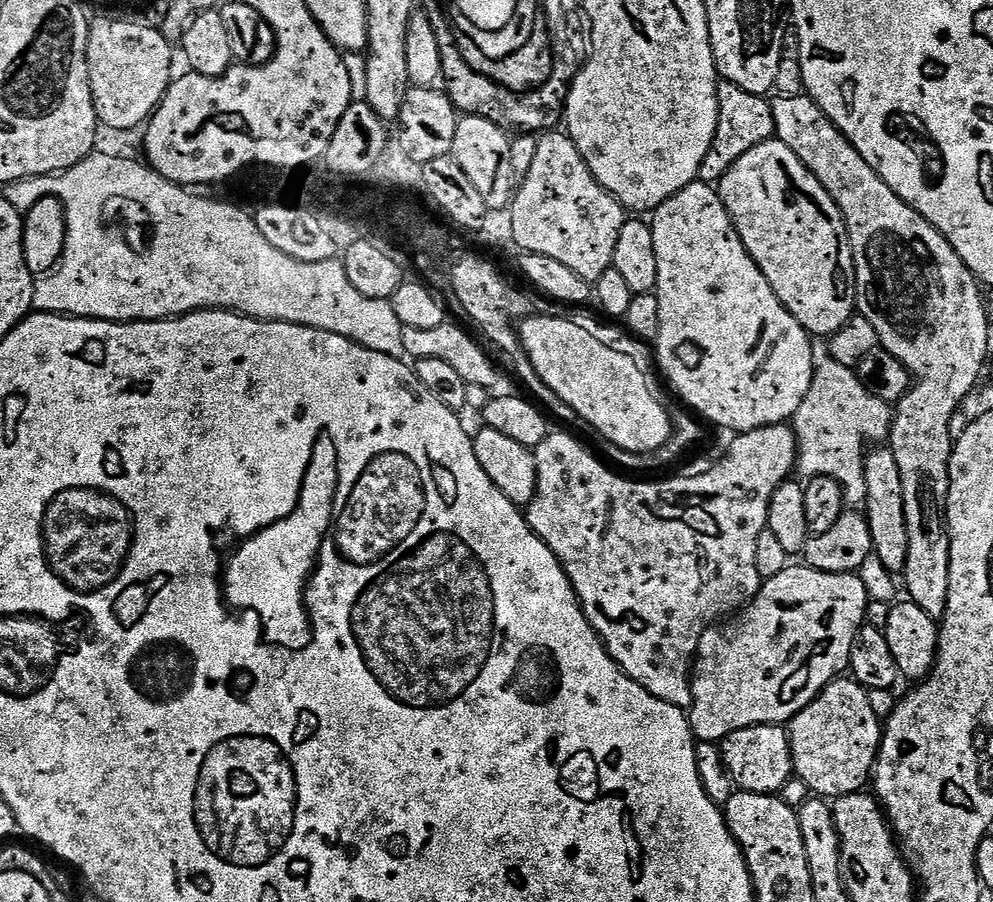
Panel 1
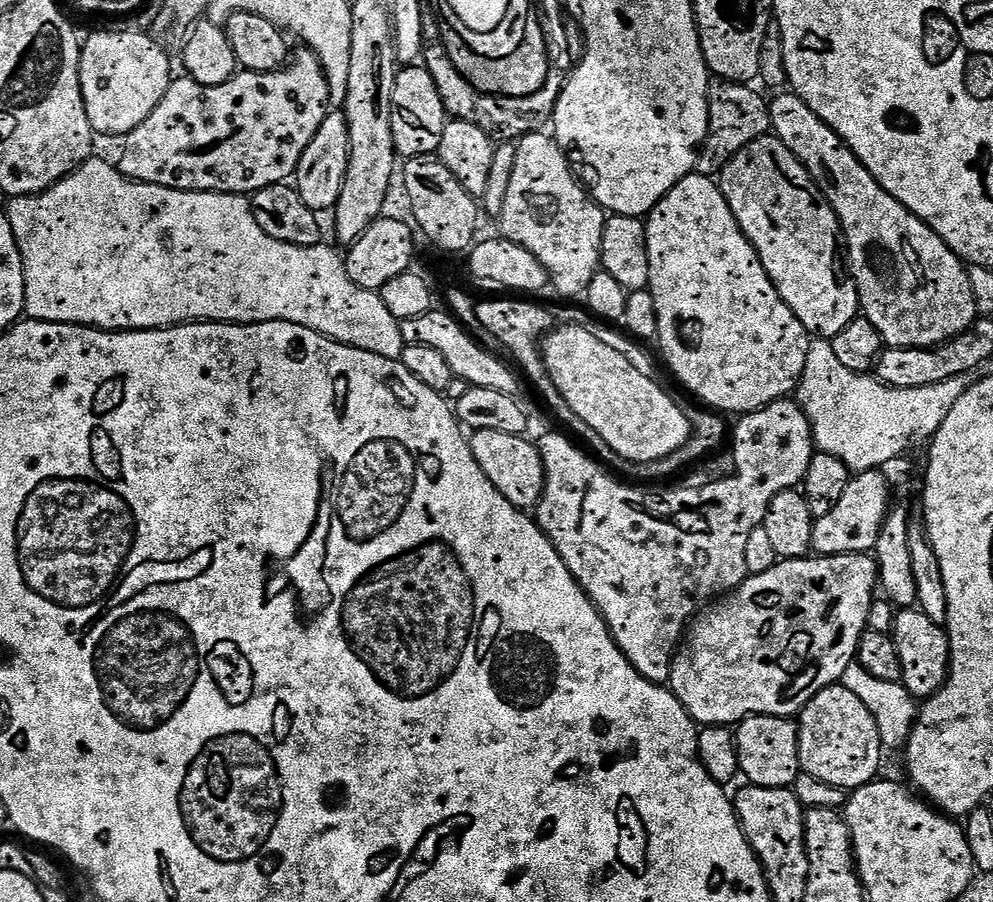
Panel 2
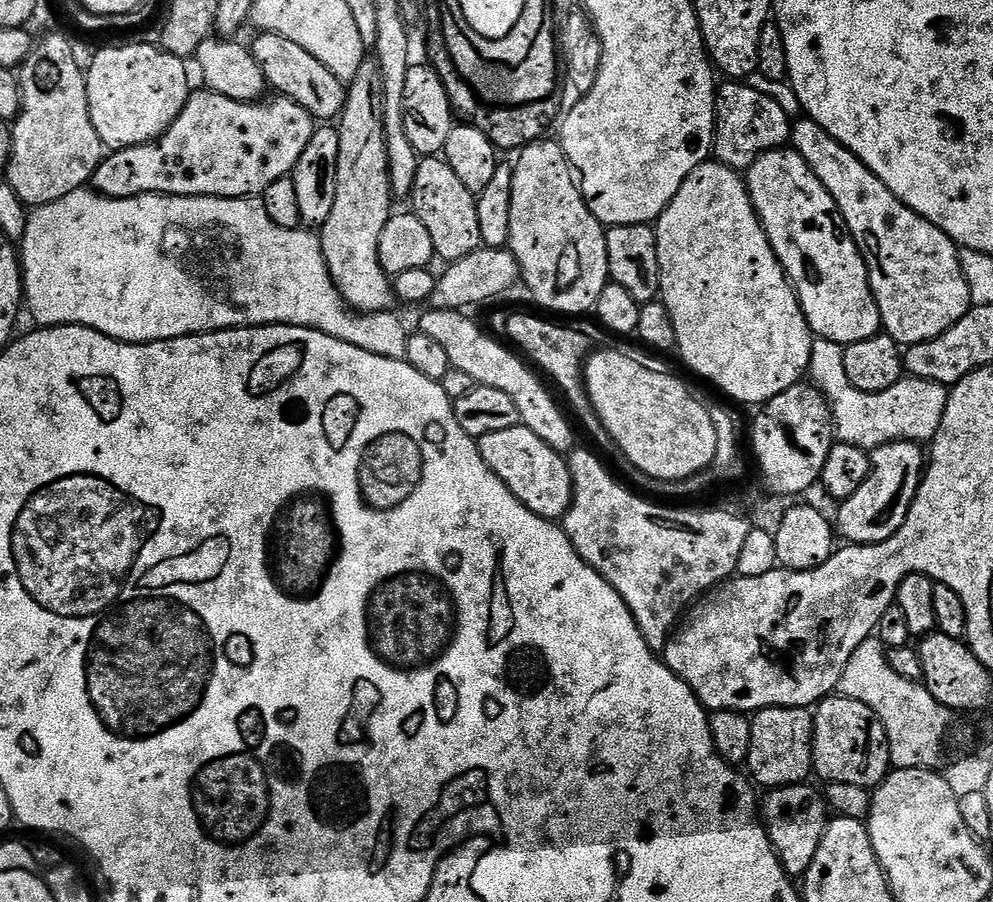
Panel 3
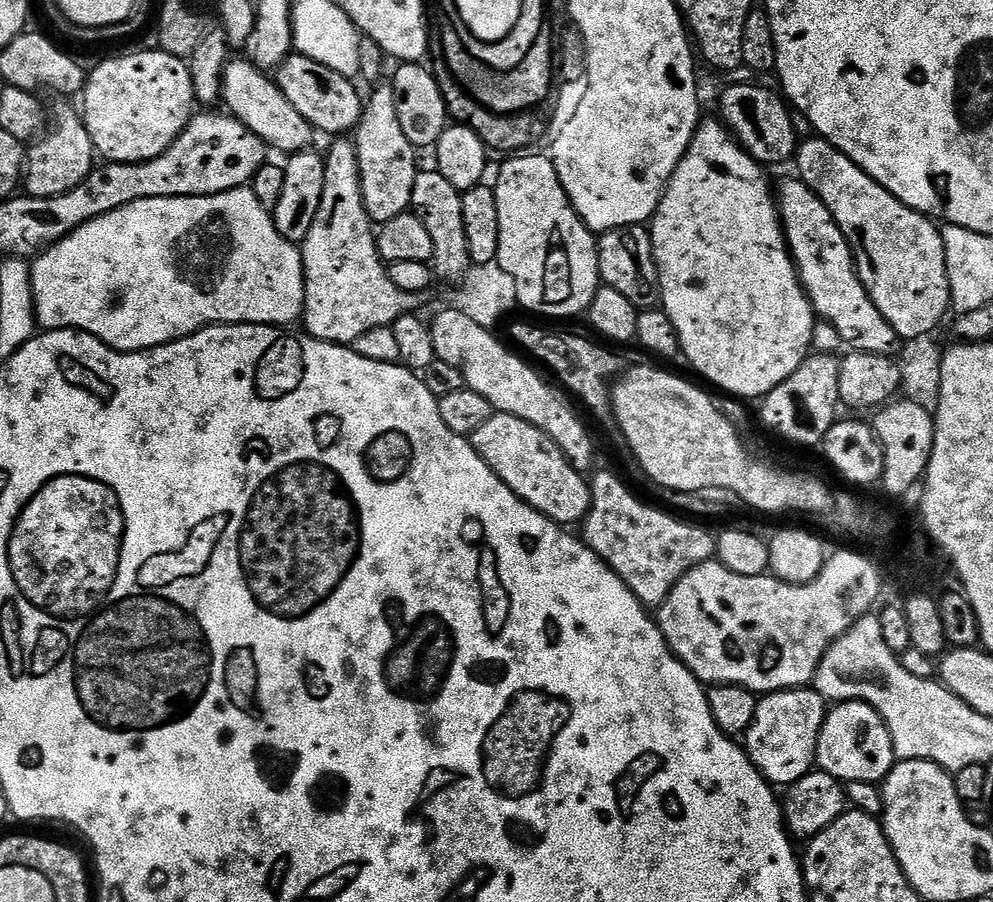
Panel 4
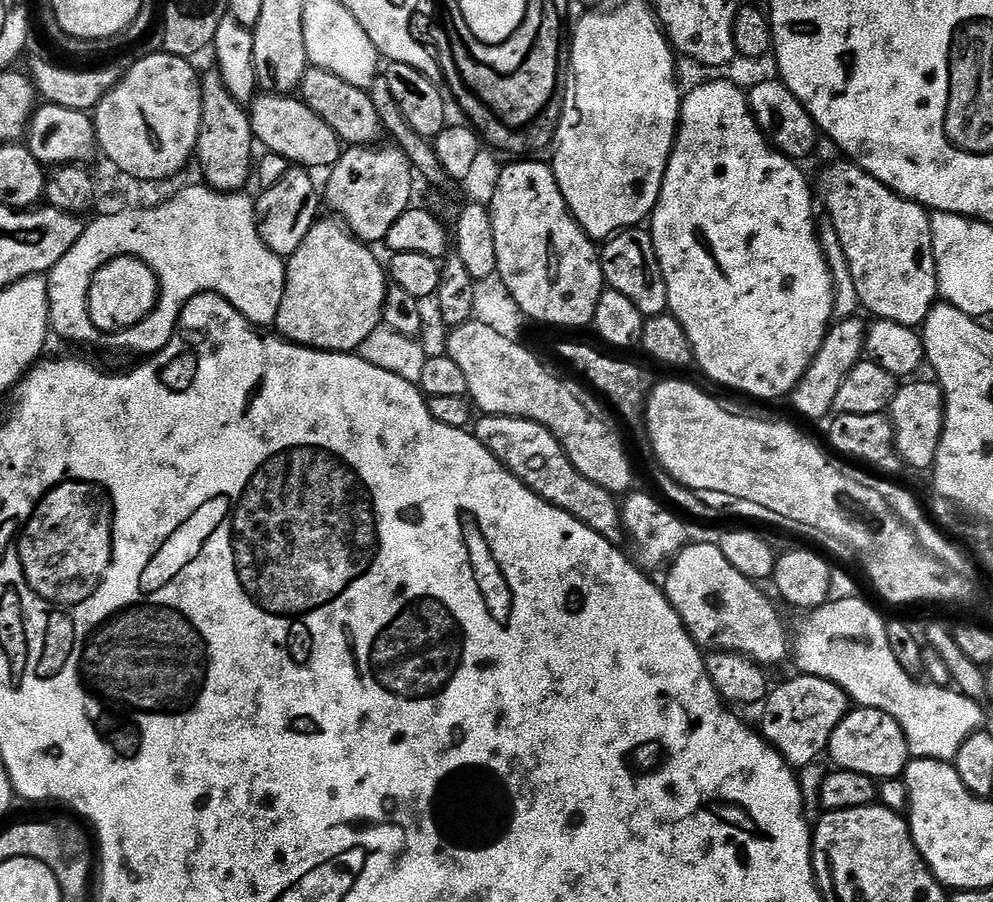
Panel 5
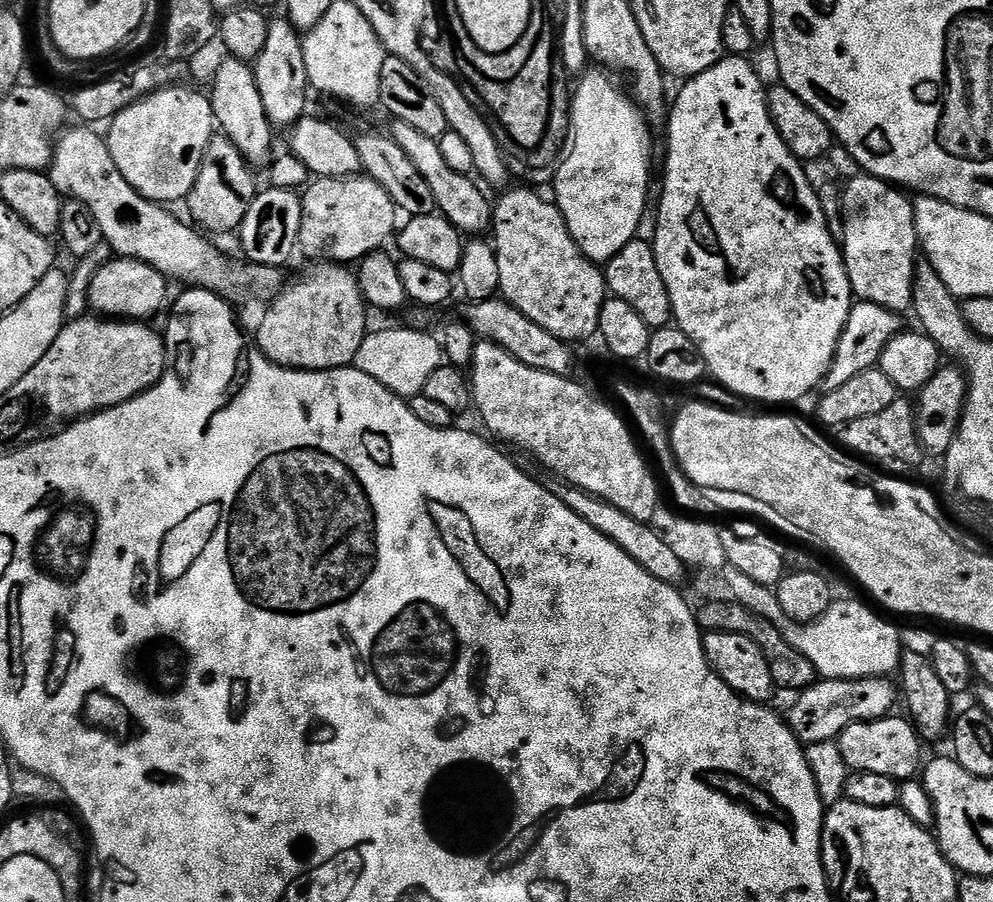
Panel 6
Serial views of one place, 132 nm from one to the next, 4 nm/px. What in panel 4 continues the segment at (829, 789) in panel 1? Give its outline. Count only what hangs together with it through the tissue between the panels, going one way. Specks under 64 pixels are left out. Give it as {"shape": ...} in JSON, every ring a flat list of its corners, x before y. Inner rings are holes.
{"shape":[[846,700,829,711,818,738,815,767,819,771,830,774,845,785,854,782,879,785,895,763,896,751,890,730,872,707,861,700]]}

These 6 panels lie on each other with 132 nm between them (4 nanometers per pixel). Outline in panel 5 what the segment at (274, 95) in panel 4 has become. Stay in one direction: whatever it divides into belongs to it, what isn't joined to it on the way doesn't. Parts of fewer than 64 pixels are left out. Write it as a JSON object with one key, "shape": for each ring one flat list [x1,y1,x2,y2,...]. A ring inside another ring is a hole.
{"shape":[[257,95,250,104,250,121,253,137,259,143,261,140,268,152,286,158,289,165,305,170,328,170,340,161,342,141,336,137,334,130,330,130,299,98]]}

